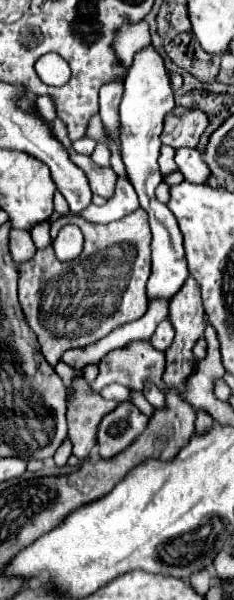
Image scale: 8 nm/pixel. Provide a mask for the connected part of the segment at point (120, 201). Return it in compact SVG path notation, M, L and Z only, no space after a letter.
M119 176L119 180L117 180L117 186L115 186L115 196L113 196L113 198L111 198L111 200L109 200L109 202L107 202L107 204L105 204L105 206L95 206L95 204L91 204L91 206L89 206L89 208L85 208L85 210L83 210L83 212L81 212L79 214L75 214L71 211L68 211L65 215L62 215L62 216L60 216L59 213L54 211L53 214L49 218L49 221L50 221L50 223L53 223L57 219L59 219L60 217L63 217L63 216L81 216L81 218L85 218L85 220L91 220L91 222L113 222L113 220L119 220L119 218L123 218L123 216L127 216L127 214L131 214L131 212L135 212L135 208L139 208L139 200L137 200L137 196L135 196L135 190L133 190L133 186L131 186L131 182L129 182L129 180L127 180L127 178L121 178L121 176Z

